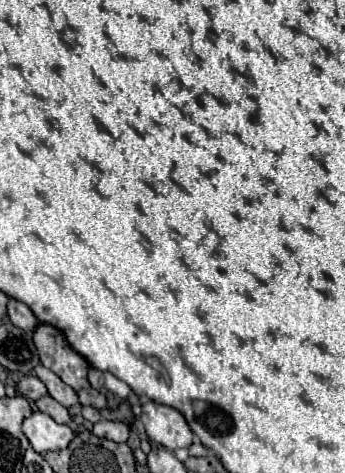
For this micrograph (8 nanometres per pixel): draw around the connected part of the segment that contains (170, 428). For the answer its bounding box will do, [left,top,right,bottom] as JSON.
[140,402,192,450]

